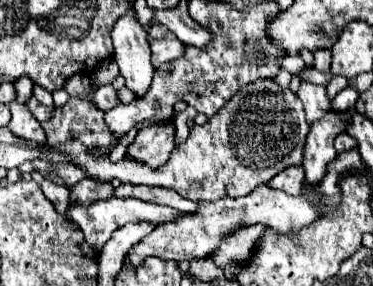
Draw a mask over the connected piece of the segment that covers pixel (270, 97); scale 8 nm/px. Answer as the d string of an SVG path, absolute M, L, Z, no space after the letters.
M258 79L242 87L206 125L196 125L190 131L190 137L182 145L176 145L170 159L158 169L146 167L146 163L138 163L126 155L120 161L110 161L108 155L94 155L86 145L78 143L78 139L68 139L58 145L42 145L42 149L70 157L96 181L120 179L122 183L132 185L158 185L170 187L194 201L216 201L222 197L234 199L248 195L254 187L268 183L286 167L300 165L308 129L298 95L272 79Z

